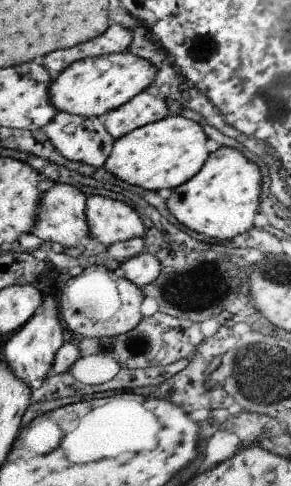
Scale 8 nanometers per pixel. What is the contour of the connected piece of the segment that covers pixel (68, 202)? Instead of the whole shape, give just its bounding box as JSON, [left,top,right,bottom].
[31,181,90,248]

